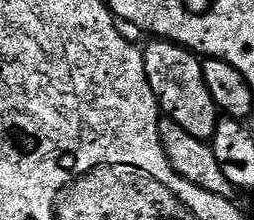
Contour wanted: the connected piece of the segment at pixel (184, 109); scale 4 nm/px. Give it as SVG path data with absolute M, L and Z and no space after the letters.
M167 39L151 41L148 47L144 46L142 48L142 52L143 60L145 61L145 77L149 77L149 85L157 97L160 112L175 121L189 135L204 141L212 140L221 112L219 106L213 101L213 93L209 93L209 85L205 81L205 73L203 72L200 56L196 55L188 47L170 43Z

